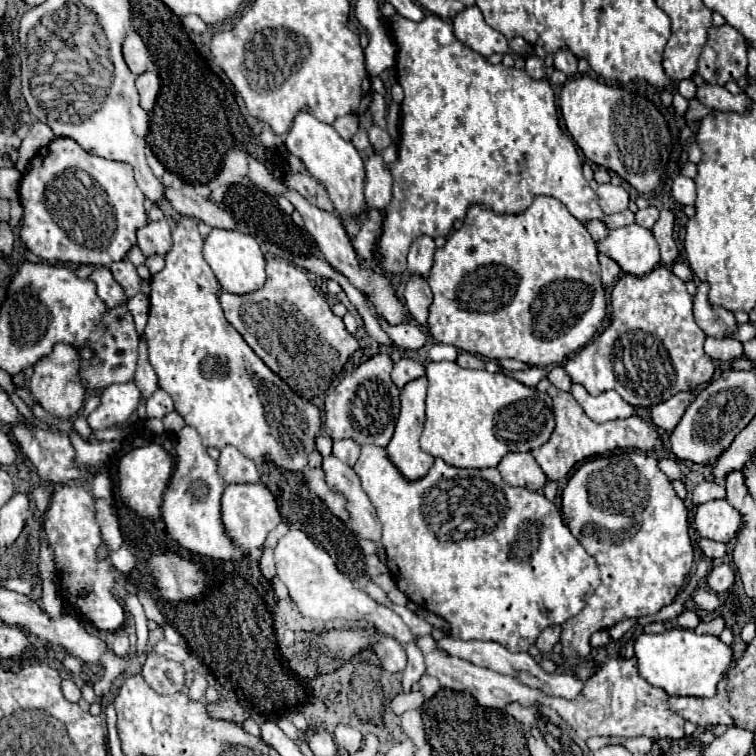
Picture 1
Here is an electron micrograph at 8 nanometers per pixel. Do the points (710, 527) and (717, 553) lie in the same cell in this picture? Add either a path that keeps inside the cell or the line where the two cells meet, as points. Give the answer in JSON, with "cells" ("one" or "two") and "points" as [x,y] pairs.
{"cells":"two","points":[[697,537],[712,539],[713,541],[718,541],[727,544]]}

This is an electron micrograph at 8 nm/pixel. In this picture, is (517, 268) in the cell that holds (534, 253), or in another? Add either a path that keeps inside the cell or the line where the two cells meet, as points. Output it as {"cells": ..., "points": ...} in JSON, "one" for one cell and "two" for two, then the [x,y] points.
{"cells":"one","points":[[532,268]]}

